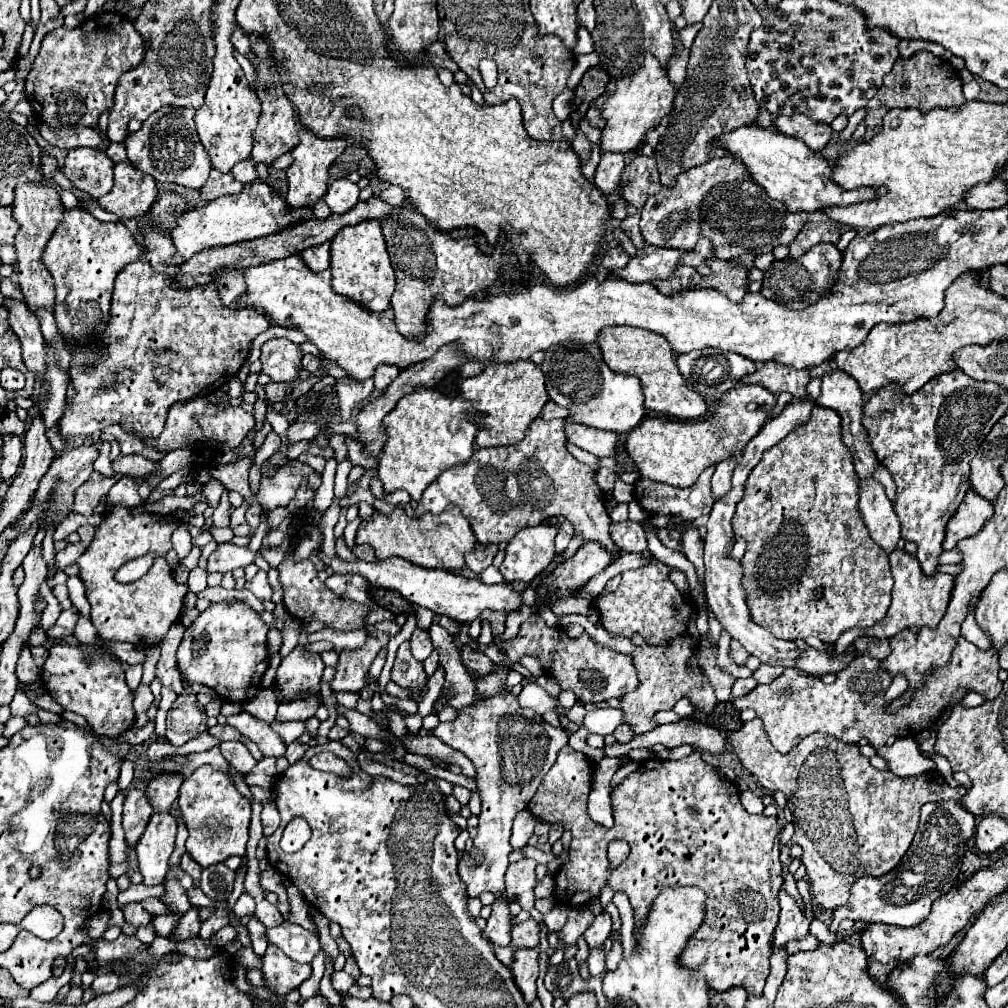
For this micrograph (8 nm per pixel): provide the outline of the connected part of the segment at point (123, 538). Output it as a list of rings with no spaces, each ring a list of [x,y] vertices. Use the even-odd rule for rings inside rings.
[[[114,507],[96,527],[94,541],[76,563],[80,567],[80,577],[86,583],[86,597],[92,605],[92,625],[100,637],[112,641],[132,641],[138,647],[148,649],[158,645],[170,625],[180,617],[188,587],[174,581],[172,569],[164,559],[172,549],[170,537],[176,527],[178,519],[174,515],[130,515],[128,507]],[[148,553],[154,553],[154,565],[144,577],[132,583],[118,583],[114,579],[114,573],[126,561]]]

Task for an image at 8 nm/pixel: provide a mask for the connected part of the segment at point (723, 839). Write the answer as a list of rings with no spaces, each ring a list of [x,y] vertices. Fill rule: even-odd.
[[[566,745],[528,803],[536,819],[562,825],[574,835],[570,857],[554,875],[556,901],[578,909],[598,899],[602,887],[614,887],[630,899],[636,935],[662,889],[698,887],[706,893],[704,923],[688,939],[678,963],[700,971],[710,991],[722,993],[730,987],[744,987],[748,995],[760,997],[770,973],[772,933],[780,913],[778,891],[784,883],[778,819],[750,815],[740,803],[738,787],[722,779],[718,769],[702,759],[700,751],[692,751],[680,761],[650,759],[644,763],[644,771],[622,779],[612,791],[612,829],[594,823],[588,815],[586,799],[592,779],[594,763]],[[616,839],[624,839],[632,847],[632,857],[620,867],[612,867],[608,859],[608,843]]]

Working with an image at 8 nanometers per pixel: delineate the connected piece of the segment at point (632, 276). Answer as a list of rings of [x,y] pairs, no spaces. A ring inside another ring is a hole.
[[[648,245],[646,249],[638,251],[624,269],[614,271],[614,275],[630,283],[652,283],[656,279],[668,279],[674,275],[676,261],[678,259],[672,255],[672,249]]]

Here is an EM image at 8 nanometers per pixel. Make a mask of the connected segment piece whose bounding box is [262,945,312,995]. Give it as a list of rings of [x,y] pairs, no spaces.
[[[268,945],[264,953],[262,973],[266,977],[266,985],[278,991],[278,995],[284,995],[290,989],[296,989],[304,979],[308,979],[312,973],[312,967],[300,965],[298,961],[292,961],[288,955],[280,953],[276,945]]]

